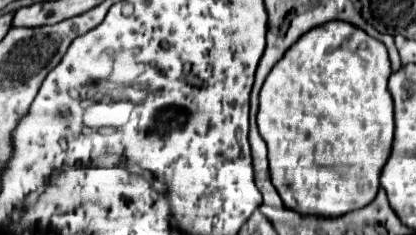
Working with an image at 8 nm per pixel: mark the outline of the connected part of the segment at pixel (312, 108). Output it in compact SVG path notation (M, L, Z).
M326 23L326 27L318 27L314 31L308 31L286 55L274 65L270 75L266 77L262 91L260 91L260 135L268 145L268 161L270 161L270 177L276 191L282 191L282 195L290 195L286 199L286 209L296 211L300 215L316 215L334 219L340 215L346 215L354 209L366 207L370 201L374 201L378 189L380 189L380 171L384 163L390 157L392 139L394 139L394 105L388 91L388 77L390 77L390 59L386 47L376 41L374 37L366 35L364 31L356 31L356 27L350 27L350 23Z

